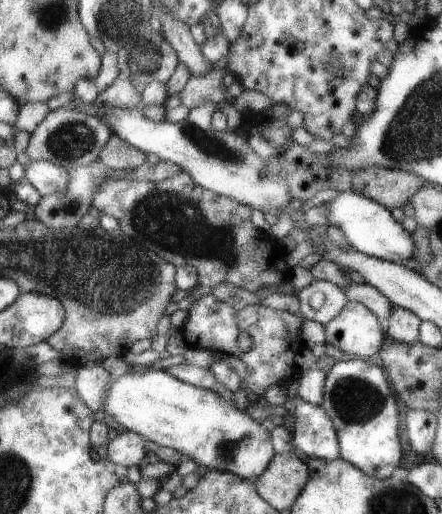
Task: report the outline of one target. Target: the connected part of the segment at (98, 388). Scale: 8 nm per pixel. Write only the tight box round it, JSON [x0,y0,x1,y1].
[74,363,112,413]

